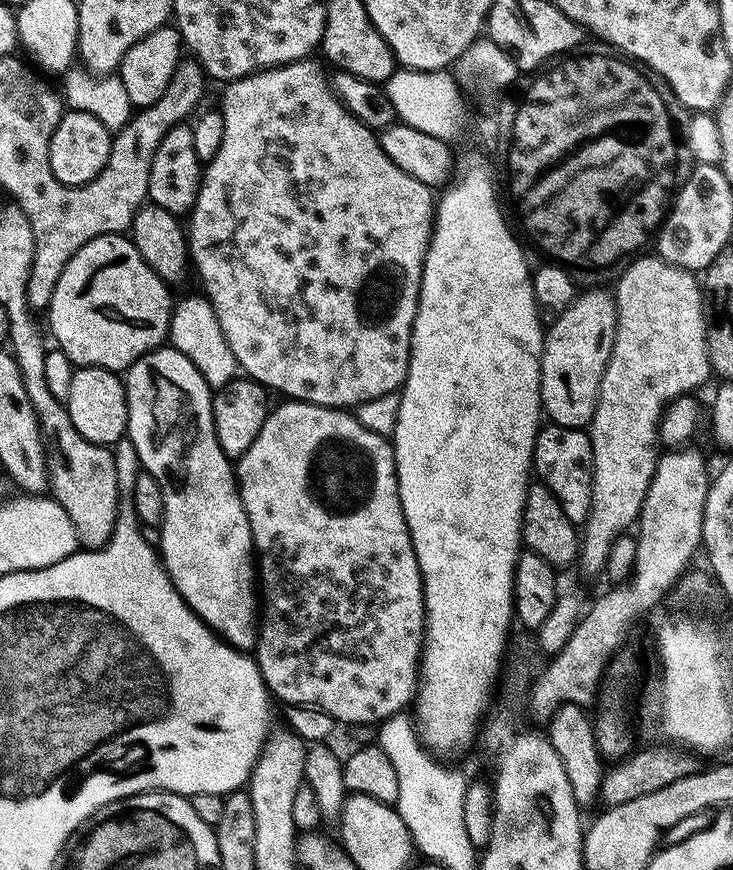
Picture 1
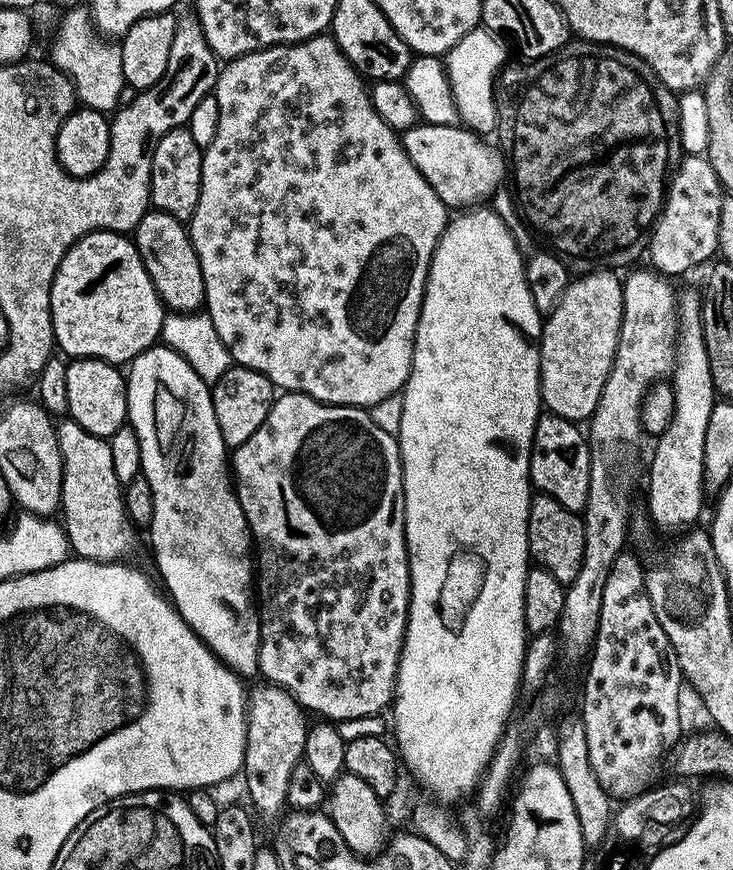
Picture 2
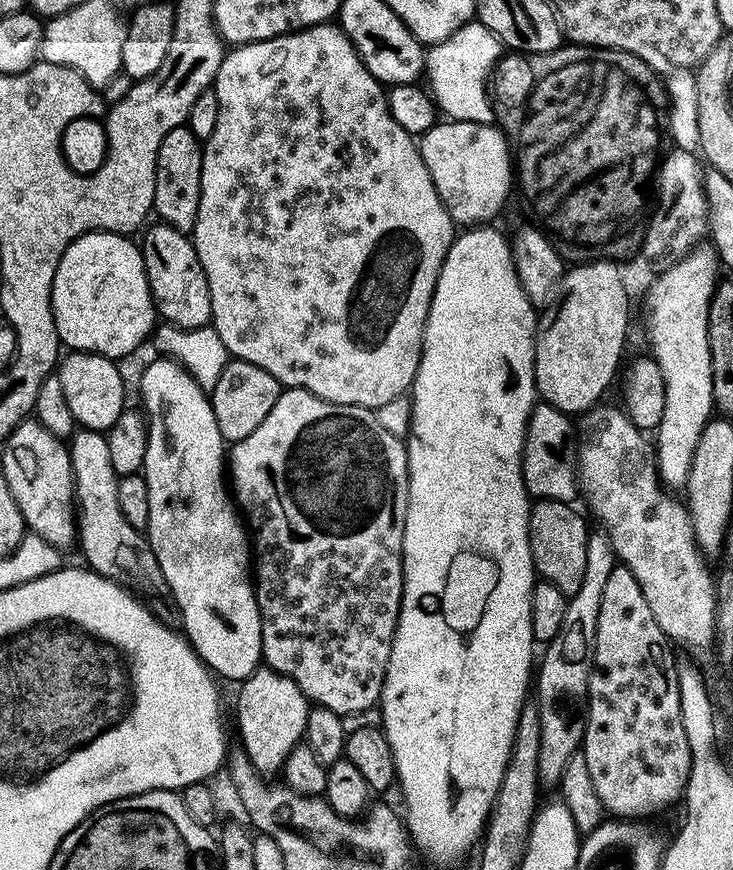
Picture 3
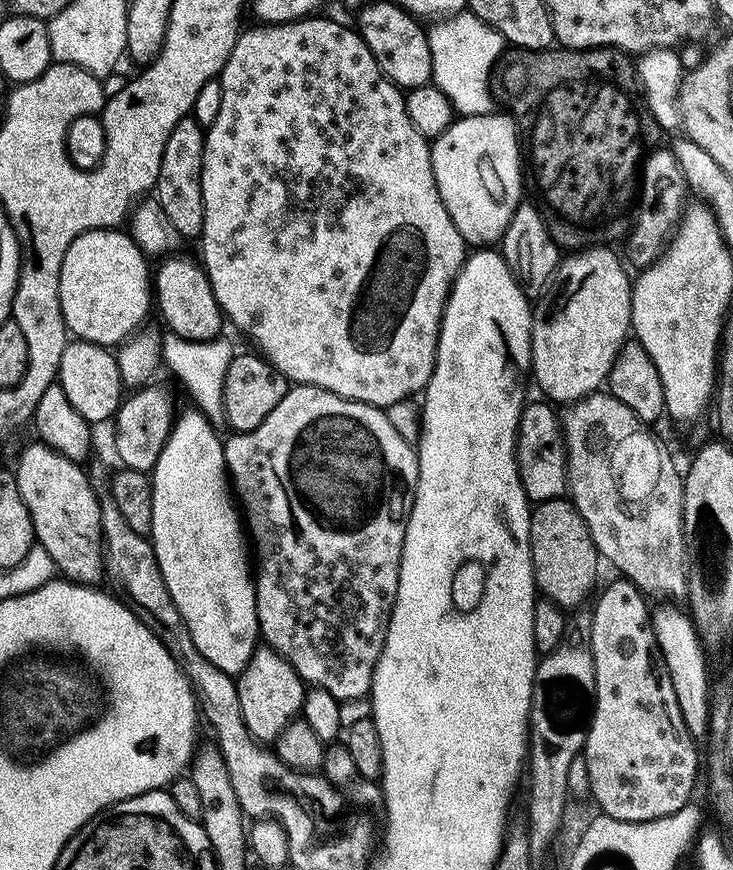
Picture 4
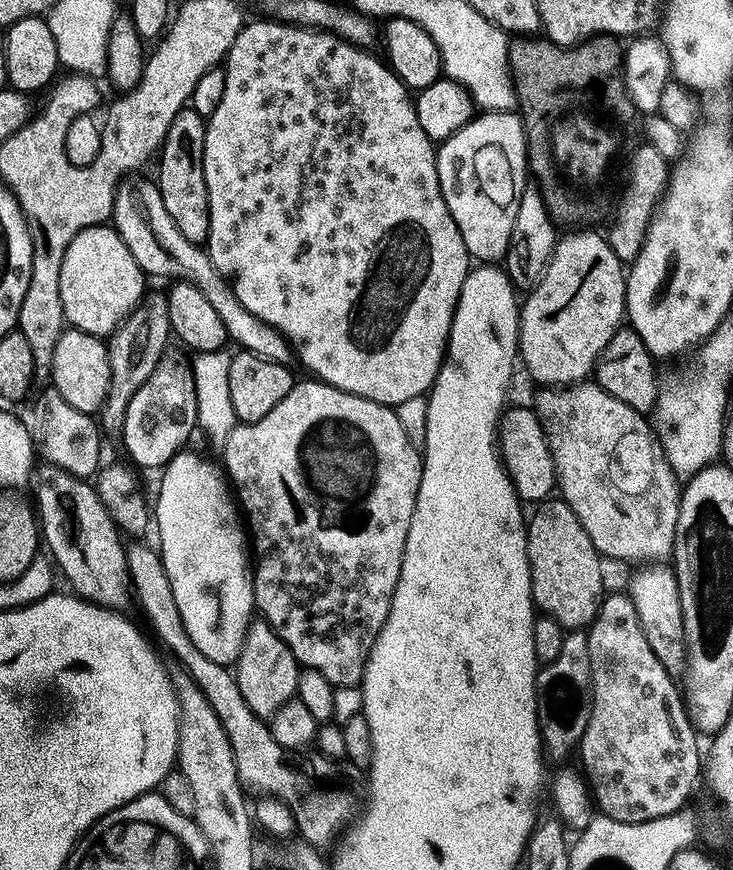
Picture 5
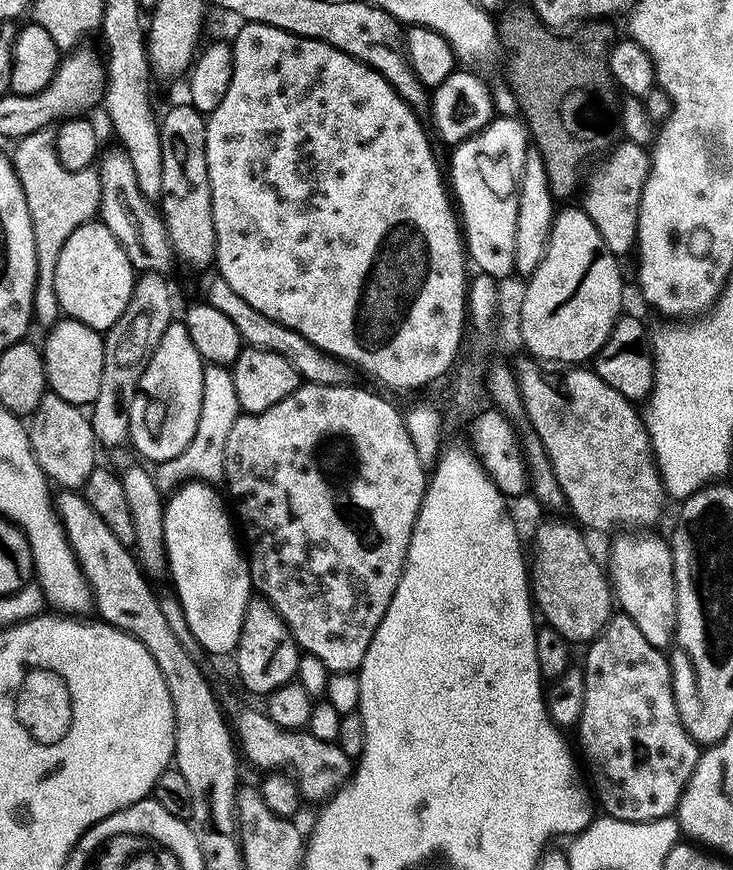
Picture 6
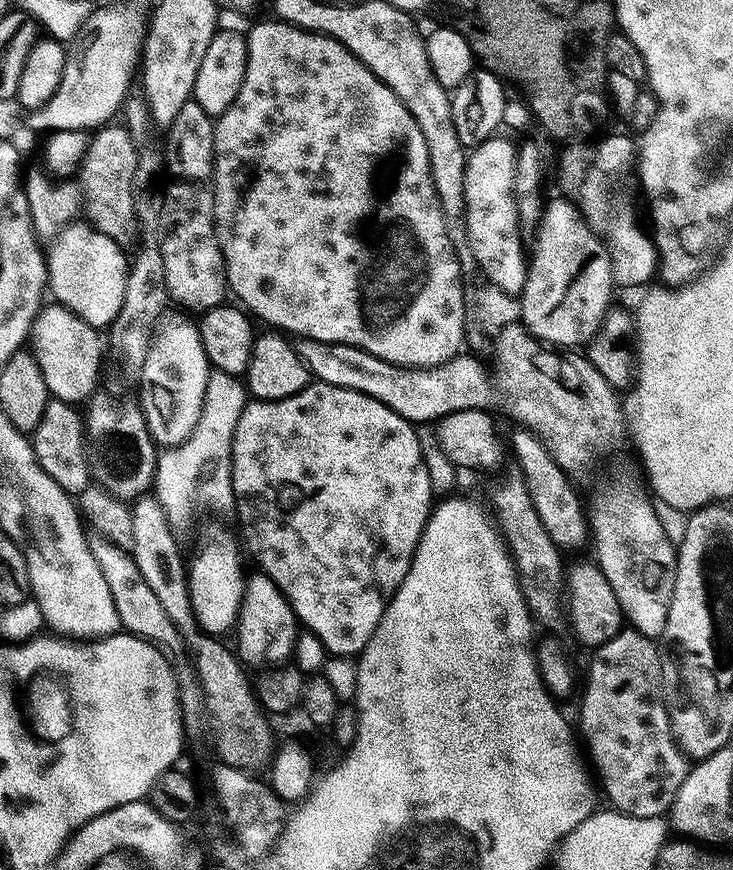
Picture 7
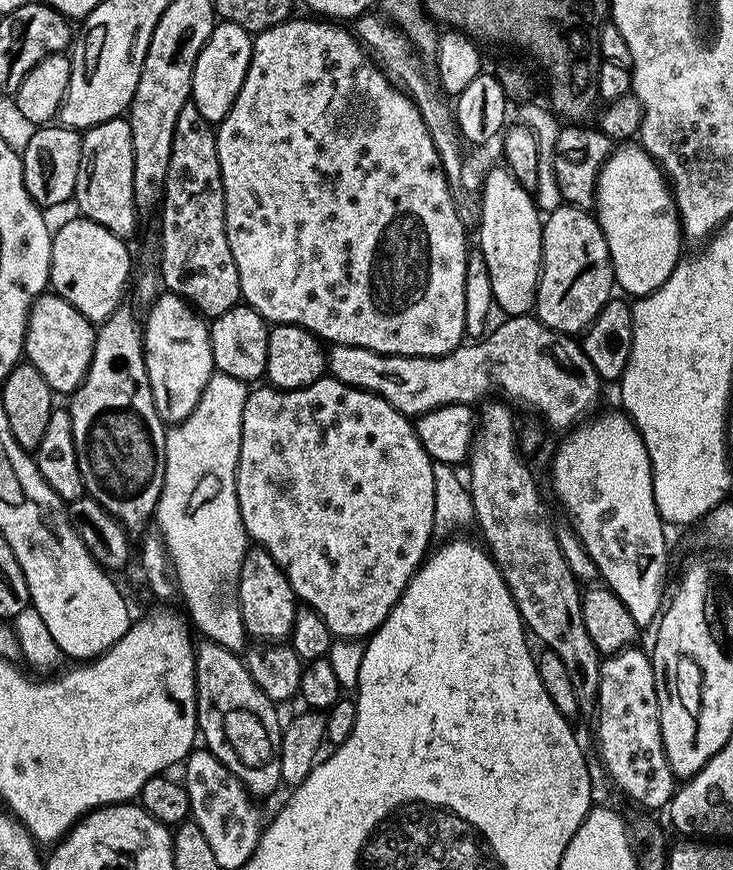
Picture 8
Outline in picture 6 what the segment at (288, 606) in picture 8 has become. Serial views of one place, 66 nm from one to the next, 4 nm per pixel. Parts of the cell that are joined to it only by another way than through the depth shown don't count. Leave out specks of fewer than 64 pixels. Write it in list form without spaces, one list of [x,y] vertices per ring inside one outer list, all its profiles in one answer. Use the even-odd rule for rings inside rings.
[[[263,598],[249,600],[246,618],[242,622],[242,634],[234,653],[236,672],[240,675],[245,690],[267,698],[282,686],[293,683],[301,655],[300,645],[292,637],[292,631],[271,602]]]

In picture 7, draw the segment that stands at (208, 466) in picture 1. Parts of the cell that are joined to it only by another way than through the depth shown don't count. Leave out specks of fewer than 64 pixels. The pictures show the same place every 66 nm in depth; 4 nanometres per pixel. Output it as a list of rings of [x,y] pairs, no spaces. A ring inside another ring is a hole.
[[[216,532],[209,540],[200,544],[196,557],[187,565],[188,593],[192,599],[192,609],[201,628],[209,634],[231,633],[240,613],[240,603],[244,597],[246,572],[240,569],[240,552],[228,532]]]

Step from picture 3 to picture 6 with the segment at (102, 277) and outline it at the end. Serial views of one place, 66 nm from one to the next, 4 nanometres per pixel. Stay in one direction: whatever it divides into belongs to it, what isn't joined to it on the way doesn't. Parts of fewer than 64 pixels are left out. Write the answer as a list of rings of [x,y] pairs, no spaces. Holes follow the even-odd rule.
[[[104,223],[79,224],[74,234],[66,238],[66,246],[62,246],[62,254],[58,254],[58,270],[54,270],[54,290],[58,294],[60,311],[65,317],[82,322],[86,326],[97,330],[107,330],[119,321],[126,310],[137,277],[126,250]]]

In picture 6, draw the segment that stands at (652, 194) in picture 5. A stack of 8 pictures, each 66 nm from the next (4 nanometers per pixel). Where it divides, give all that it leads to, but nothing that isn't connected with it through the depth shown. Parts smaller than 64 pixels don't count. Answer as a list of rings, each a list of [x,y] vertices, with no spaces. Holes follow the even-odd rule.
[[[625,139],[617,143],[601,160],[604,161],[589,176],[587,173],[583,181],[582,207],[594,222],[598,234],[602,234],[610,251],[617,258],[624,258],[631,248],[633,251],[636,244],[636,226],[640,223],[640,199],[648,177],[650,152],[645,145]]]

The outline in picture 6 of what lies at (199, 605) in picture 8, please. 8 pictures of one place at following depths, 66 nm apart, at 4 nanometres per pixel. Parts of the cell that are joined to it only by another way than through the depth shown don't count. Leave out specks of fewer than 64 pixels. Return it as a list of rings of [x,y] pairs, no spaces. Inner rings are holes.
[[[208,364],[204,369],[202,410],[198,418],[198,430],[194,434],[190,446],[186,446],[186,450],[182,454],[178,454],[178,458],[167,460],[155,469],[154,476],[159,487],[164,490],[172,490],[185,482],[194,480],[223,481],[226,438],[230,434],[230,426],[234,426],[234,422],[241,414],[238,390],[234,390],[234,378],[231,371],[222,364]]]

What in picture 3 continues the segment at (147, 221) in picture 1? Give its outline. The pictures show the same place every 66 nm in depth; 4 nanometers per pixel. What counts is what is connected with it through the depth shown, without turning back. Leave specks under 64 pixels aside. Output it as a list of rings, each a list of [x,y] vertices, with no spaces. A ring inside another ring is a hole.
[[[163,222],[149,225],[143,233],[140,249],[153,305],[159,317],[179,328],[206,328],[212,323],[210,286],[206,282],[206,270],[198,262],[196,247],[185,233]]]

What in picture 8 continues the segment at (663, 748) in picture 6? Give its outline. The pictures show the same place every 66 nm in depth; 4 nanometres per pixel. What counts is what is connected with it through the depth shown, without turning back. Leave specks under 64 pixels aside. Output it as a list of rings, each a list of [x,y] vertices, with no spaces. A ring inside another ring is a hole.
[[[628,646],[615,655],[609,655],[601,663],[601,686],[597,695],[596,742],[604,758],[604,764],[612,775],[614,783],[620,787],[624,796],[629,796],[636,804],[644,808],[667,809],[668,803],[678,787],[677,777],[672,775],[672,768],[664,753],[662,730],[660,729],[660,710],[656,702],[656,672],[652,669],[652,660],[636,646]]]

